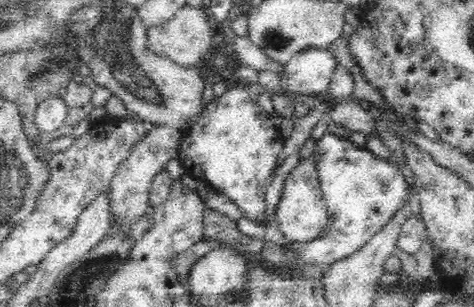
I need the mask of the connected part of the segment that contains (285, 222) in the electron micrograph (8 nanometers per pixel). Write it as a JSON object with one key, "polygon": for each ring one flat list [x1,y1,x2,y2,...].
{"polygon":[[312,155,306,159,301,158,300,163,287,175,280,202,275,211,275,222,275,227,292,243,306,245,326,233,330,218,328,218,328,207,319,186,316,160]]}

